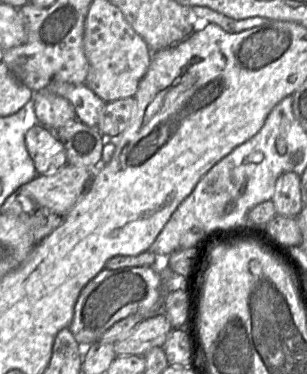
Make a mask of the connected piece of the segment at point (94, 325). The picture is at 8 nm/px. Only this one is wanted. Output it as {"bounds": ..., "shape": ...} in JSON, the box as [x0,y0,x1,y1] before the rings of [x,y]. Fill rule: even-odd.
{"bounds":[68,267,163,347],"shape":[[[126,267],[115,270],[104,268],[81,290],[75,303],[73,319],[68,329],[79,345],[87,347],[99,341],[100,337],[116,322],[119,322],[130,315],[136,314],[147,319],[162,312],[163,285],[161,276],[154,267]]]}

